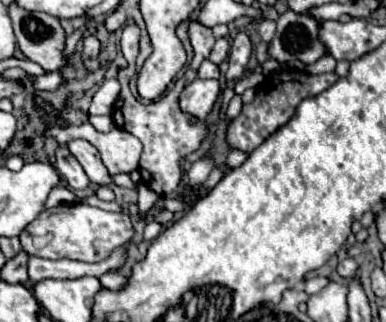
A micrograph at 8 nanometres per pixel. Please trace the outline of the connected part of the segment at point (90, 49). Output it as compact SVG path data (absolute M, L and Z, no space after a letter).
M86 36L84 38L84 48L82 48L82 54L84 54L84 58L90 58L90 60L94 60L94 58L98 58L100 56L100 50L102 50L102 46L100 46L100 40L96 38L96 36Z

